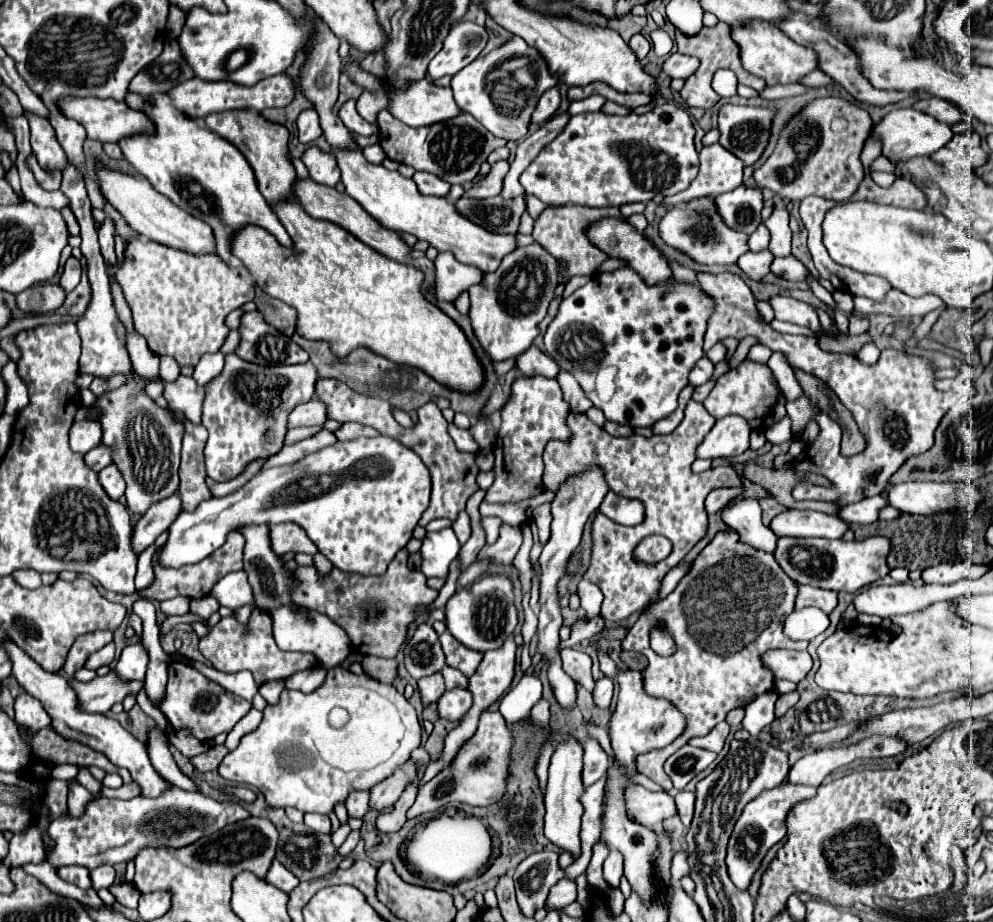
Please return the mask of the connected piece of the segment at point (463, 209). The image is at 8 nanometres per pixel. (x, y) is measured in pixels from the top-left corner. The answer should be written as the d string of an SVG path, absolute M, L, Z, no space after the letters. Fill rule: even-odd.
M461 197L455 203L455 209L465 215L471 223L481 225L493 233L515 233L519 227L519 217L525 211L525 199L503 199L503 197L489 197L489 199L469 199Z

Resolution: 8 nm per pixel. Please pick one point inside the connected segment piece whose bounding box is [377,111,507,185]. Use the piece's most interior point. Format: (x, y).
(460, 144)

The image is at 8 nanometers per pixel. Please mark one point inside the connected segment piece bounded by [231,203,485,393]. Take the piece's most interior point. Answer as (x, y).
(345, 293)

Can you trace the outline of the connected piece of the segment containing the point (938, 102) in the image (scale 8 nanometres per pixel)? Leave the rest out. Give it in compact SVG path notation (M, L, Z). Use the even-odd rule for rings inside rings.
M927 97L927 99L919 99L913 103L913 107L917 111L923 111L931 117L935 117L937 121L945 123L945 125L955 125L959 121L963 121L963 111L959 107L955 107L951 101L945 99L937 99L937 97Z

